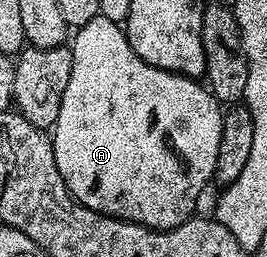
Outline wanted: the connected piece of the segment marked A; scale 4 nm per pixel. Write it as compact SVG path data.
M95 16L90 22L75 29L70 40L72 50L72 69L70 82L66 82L66 94L62 94L62 110L58 110L58 122L51 129L52 149L58 162L58 170L79 204L85 204L90 210L101 212L107 216L116 216L120 220L132 220L147 228L176 228L182 222L193 219L196 199L204 192L204 187L213 183L218 162L218 146L222 142L222 118L224 108L219 100L199 79L182 74L174 74L170 70L162 70L142 62L128 41L127 31L117 21L105 16Z

